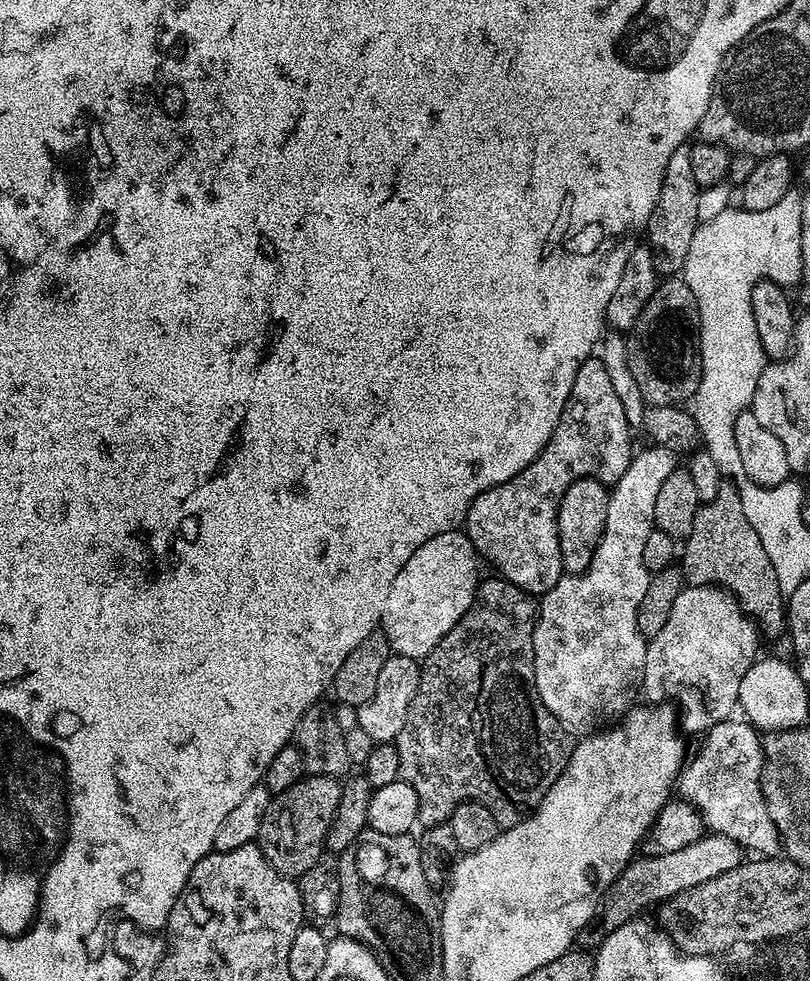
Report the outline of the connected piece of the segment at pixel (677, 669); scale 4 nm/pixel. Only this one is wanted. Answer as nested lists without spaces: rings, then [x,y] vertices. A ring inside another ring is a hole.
[[[710,584],[684,587],[670,609],[666,623],[662,625],[662,631],[648,640],[642,681],[642,692],[644,688],[644,696],[648,699],[645,701],[649,705],[660,706],[664,704],[663,700],[673,700],[680,707],[679,727],[685,733],[707,734],[714,725],[721,724],[737,711],[740,702],[738,686],[742,686],[746,670],[750,670],[758,658],[759,652],[756,651],[760,648],[760,640],[762,636],[757,625],[751,616],[740,609],[740,603],[731,592]]]

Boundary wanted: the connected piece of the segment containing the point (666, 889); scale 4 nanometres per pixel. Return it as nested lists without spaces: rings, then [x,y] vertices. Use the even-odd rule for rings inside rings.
[[[705,834],[698,842],[690,846],[682,846],[682,850],[674,850],[674,854],[658,854],[657,856],[641,855],[614,878],[614,882],[606,890],[596,907],[594,918],[582,926],[576,936],[576,944],[584,950],[595,950],[600,943],[618,926],[626,926],[626,922],[637,919],[651,904],[663,905],[673,896],[681,896],[686,890],[698,886],[702,882],[710,882],[710,878],[718,878],[718,874],[726,874],[742,863],[742,849],[735,841],[719,834]]]

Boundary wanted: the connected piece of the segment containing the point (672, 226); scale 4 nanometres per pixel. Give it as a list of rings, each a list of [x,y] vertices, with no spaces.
[[[688,148],[674,150],[674,155],[666,166],[666,174],[662,174],[662,190],[658,190],[658,202],[654,202],[654,214],[650,214],[646,229],[646,247],[652,252],[654,266],[661,277],[672,278],[683,270],[690,240],[701,222],[698,216],[701,191],[698,182],[694,182],[694,173],[690,171]]]

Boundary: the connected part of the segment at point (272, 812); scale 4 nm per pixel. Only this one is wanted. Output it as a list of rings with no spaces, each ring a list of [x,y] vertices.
[[[305,775],[290,790],[272,797],[271,809],[262,818],[258,846],[262,854],[283,876],[298,878],[325,855],[330,822],[338,810],[342,784],[335,776]]]

